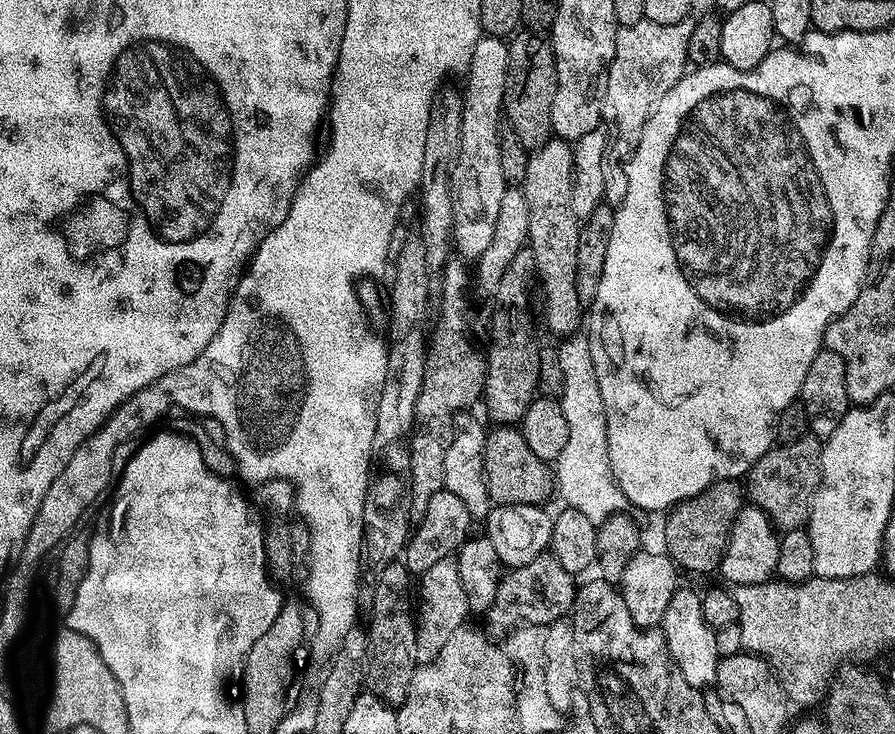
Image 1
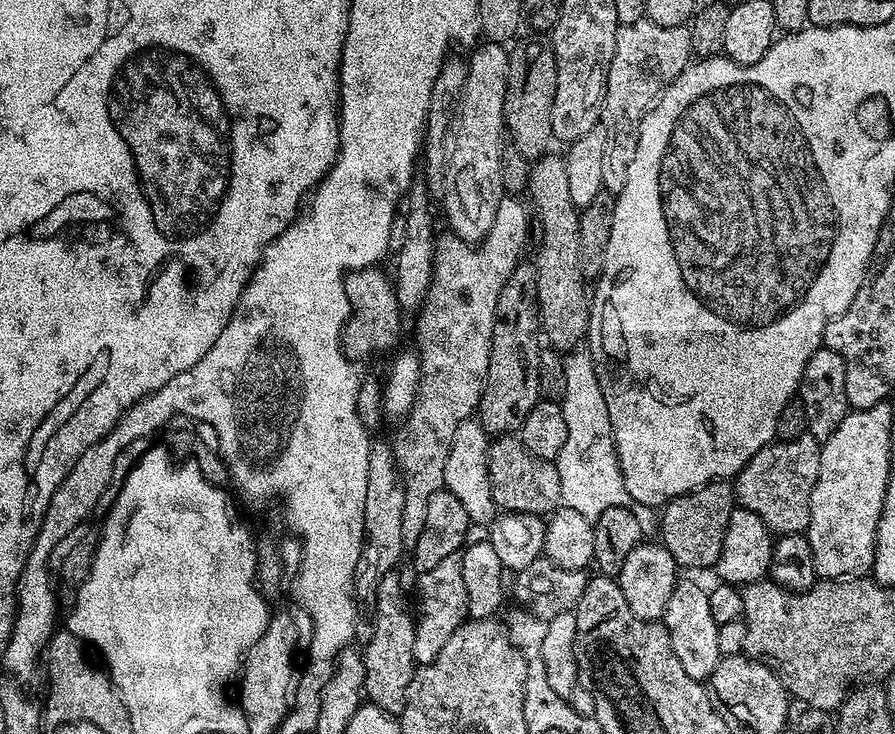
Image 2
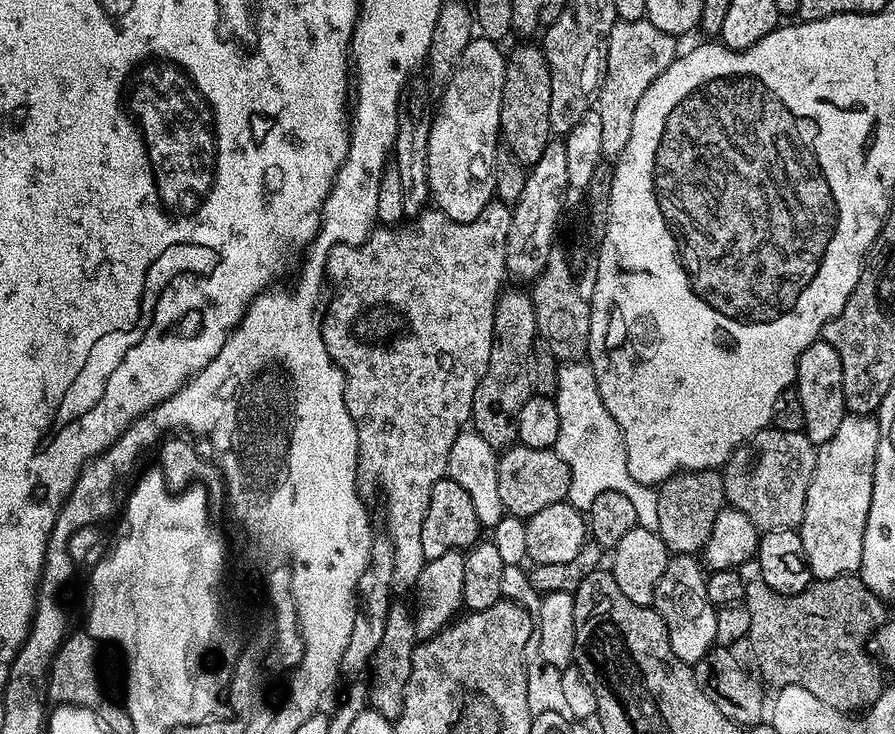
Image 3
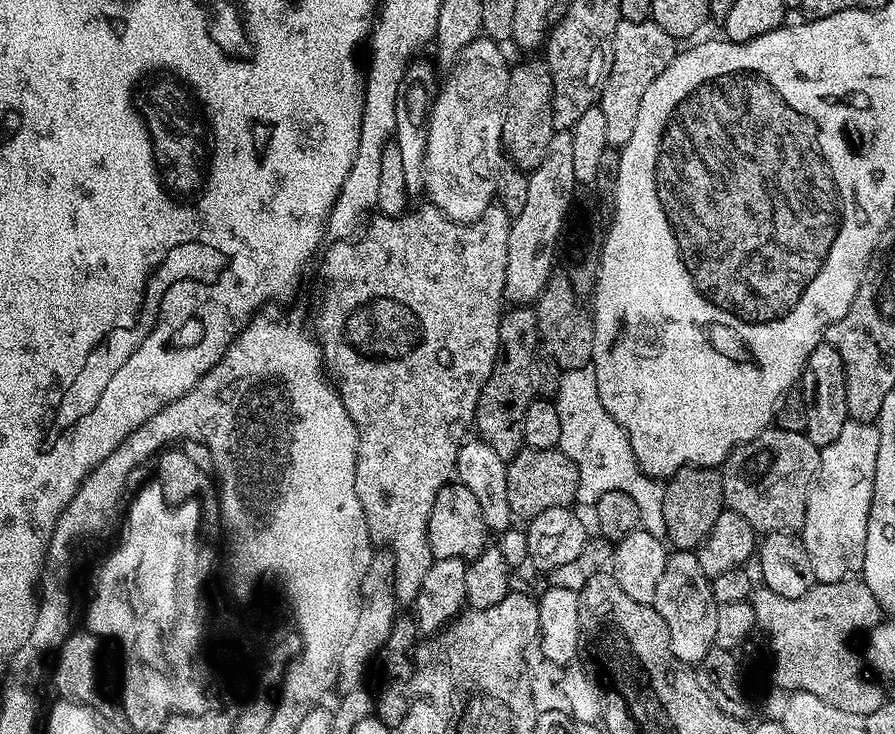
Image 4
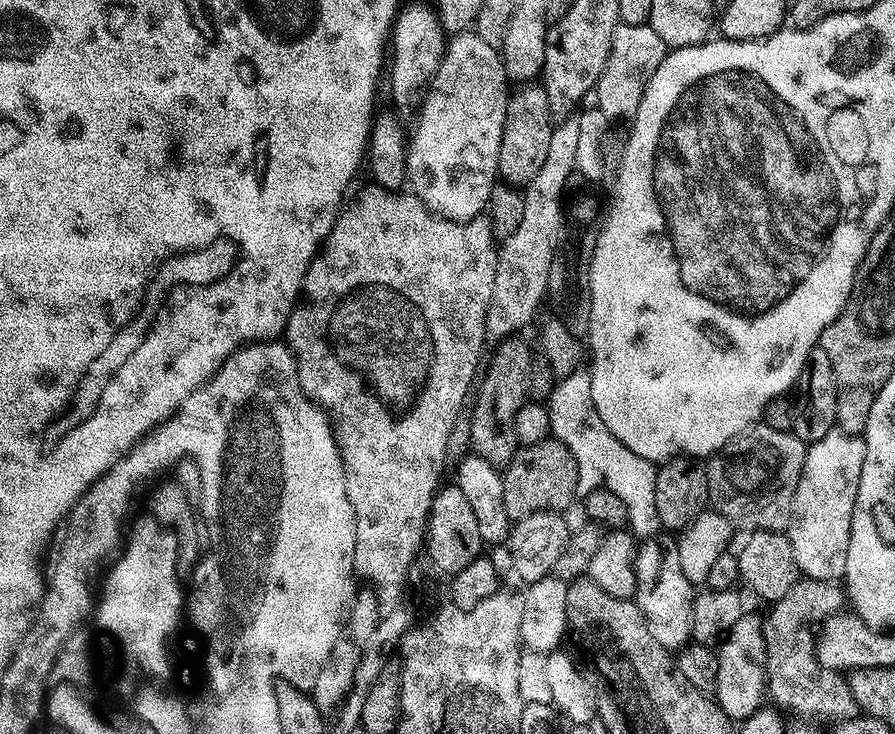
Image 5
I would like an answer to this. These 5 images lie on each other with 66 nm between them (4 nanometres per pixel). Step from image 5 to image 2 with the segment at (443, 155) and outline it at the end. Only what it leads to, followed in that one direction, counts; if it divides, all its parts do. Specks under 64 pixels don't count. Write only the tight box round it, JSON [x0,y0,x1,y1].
[447,42,508,242]

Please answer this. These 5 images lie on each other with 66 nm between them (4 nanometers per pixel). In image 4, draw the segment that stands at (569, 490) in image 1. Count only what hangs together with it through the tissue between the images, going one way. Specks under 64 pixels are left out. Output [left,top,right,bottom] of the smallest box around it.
[554,364,666,538]

